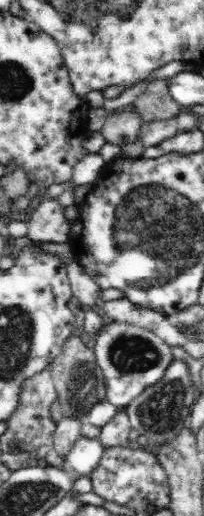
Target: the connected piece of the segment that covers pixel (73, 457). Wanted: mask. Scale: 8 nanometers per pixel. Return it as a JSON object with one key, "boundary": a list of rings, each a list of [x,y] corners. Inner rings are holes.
{"boundary":[[[80,435],[65,456],[66,464],[69,469],[74,469],[78,476],[89,477],[89,474],[93,473],[98,466],[104,449],[98,437],[88,438]]]}

